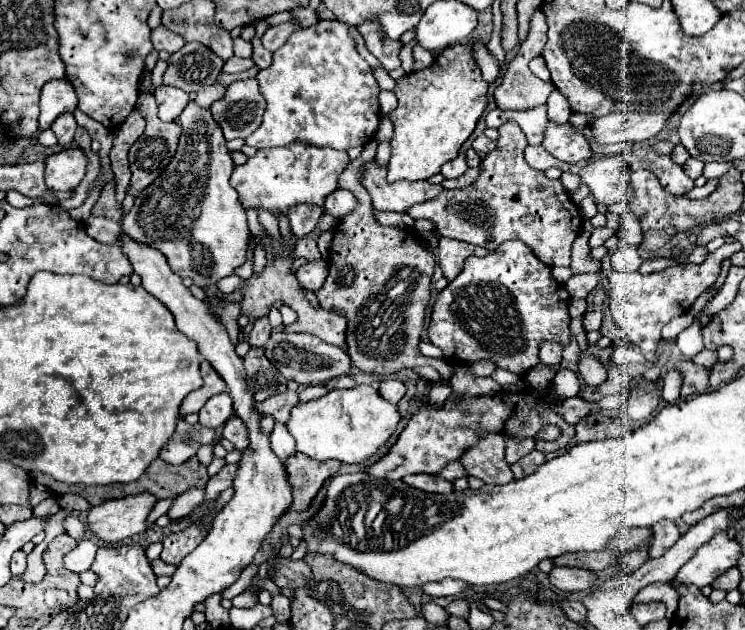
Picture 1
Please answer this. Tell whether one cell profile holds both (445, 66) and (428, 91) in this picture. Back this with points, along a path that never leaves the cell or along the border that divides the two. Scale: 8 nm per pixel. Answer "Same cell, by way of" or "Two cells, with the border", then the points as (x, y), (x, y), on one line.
Same cell, by way of (443, 93)

